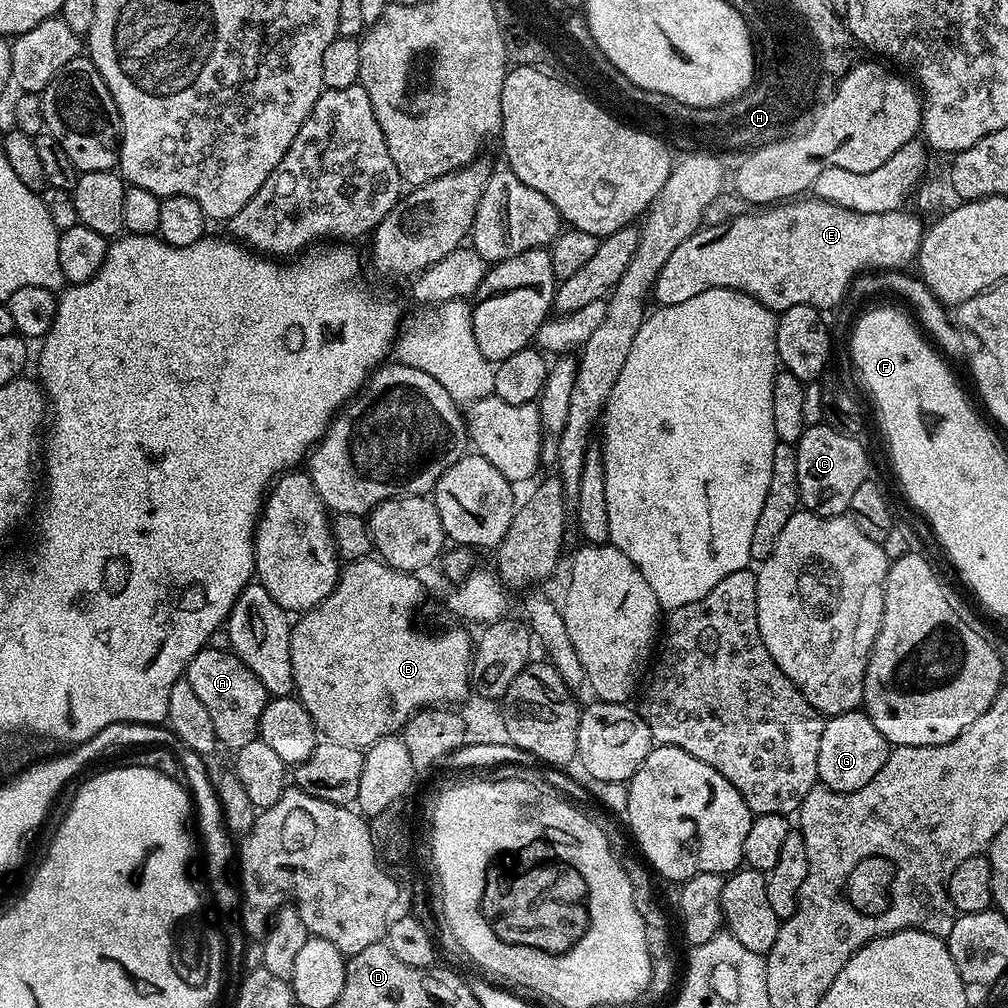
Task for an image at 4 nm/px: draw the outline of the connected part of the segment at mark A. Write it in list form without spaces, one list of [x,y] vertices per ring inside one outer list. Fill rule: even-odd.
[[[205,646],[192,661],[188,663],[186,673],[190,686],[198,694],[198,699],[206,706],[211,721],[214,722],[214,733],[221,745],[229,750],[246,746],[246,742],[257,739],[260,730],[262,710],[270,699],[269,689],[257,678],[254,670],[246,666],[231,650],[223,652],[220,648]]]

